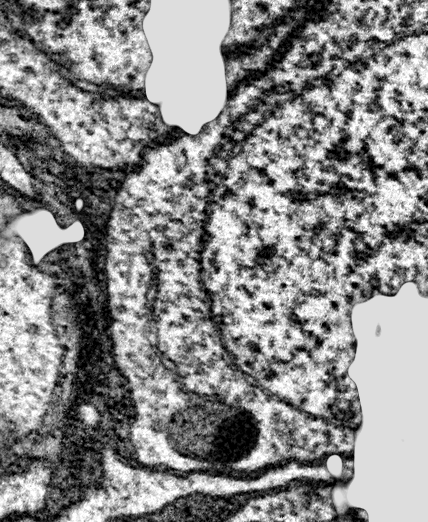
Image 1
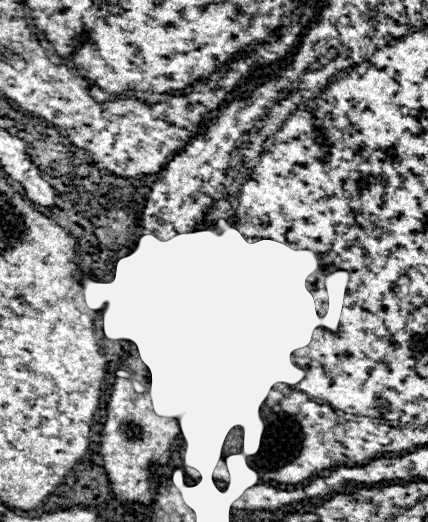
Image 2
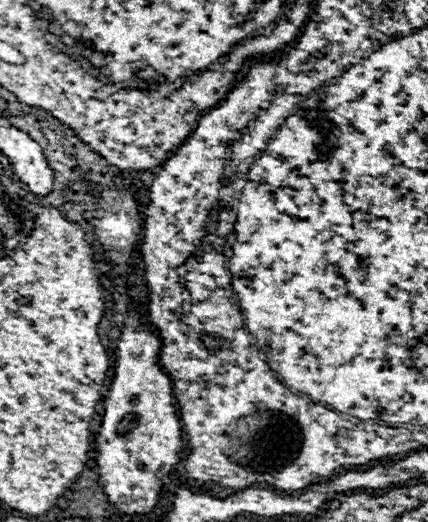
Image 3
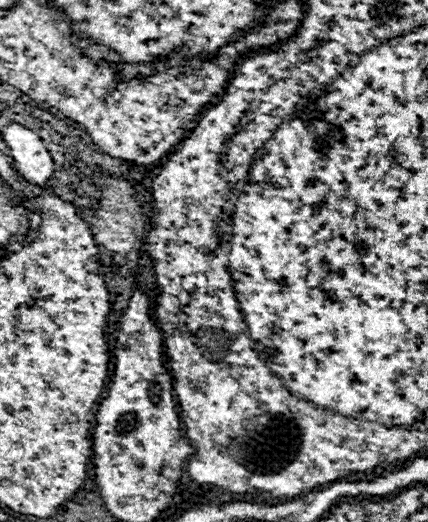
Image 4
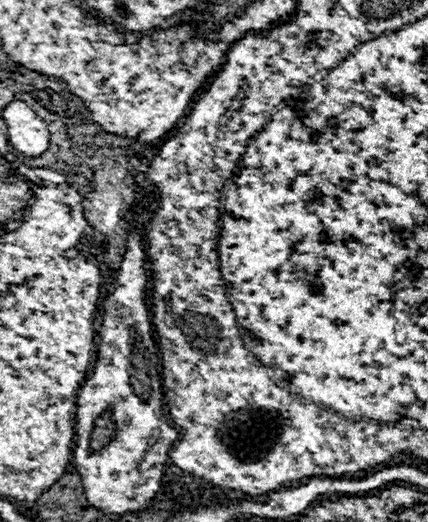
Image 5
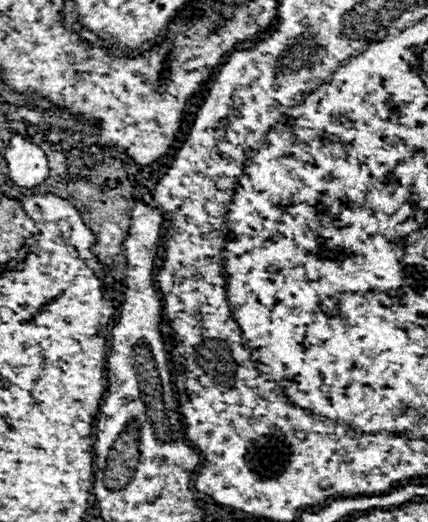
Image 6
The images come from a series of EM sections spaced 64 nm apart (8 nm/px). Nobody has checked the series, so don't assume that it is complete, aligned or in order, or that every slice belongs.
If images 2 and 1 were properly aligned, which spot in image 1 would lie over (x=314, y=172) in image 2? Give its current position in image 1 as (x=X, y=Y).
(x=289, y=170)

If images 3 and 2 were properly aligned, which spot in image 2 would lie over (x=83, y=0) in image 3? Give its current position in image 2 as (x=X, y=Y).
(x=83, y=0)

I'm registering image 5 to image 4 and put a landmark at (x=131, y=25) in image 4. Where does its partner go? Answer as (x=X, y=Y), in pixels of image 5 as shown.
(x=130, y=8)

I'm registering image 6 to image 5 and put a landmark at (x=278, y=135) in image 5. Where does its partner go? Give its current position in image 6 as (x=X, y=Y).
(x=275, y=154)

